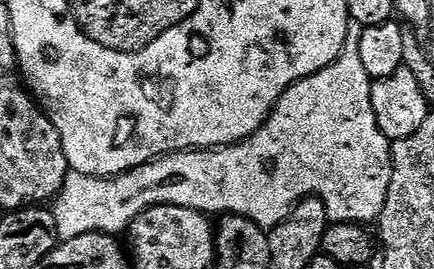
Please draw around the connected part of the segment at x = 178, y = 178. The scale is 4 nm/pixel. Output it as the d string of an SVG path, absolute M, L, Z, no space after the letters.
M350 23L348 26L348 38L341 56L336 58L324 70L296 82L286 91L283 96L274 103L274 108L267 116L264 123L252 133L246 140L239 144L227 144L224 148L208 148L205 150L195 150L193 152L171 152L160 156L156 160L149 160L146 164L136 166L132 170L122 172L118 176L89 176L80 174L76 171L66 173L62 188L52 204L52 211L56 218L56 230L58 231L59 241L80 238L80 234L92 234L93 232L103 232L109 236L118 236L129 229L132 221L138 217L141 212L148 210L157 204L171 204L172 206L184 206L188 210L196 210L203 214L218 212L217 214L229 214L231 216L243 216L252 221L256 226L264 230L275 228L280 222L284 222L290 216L290 211L308 196L316 196L326 204L326 218L330 224L361 224L369 225L369 220L377 221L384 210L384 202L388 198L388 186L392 182L392 170L394 164L390 160L392 151L391 141L387 140L386 135L380 130L376 122L376 114L372 110L372 90L371 78L364 70L364 62L360 62L360 38L362 37L362 28L359 24Z

